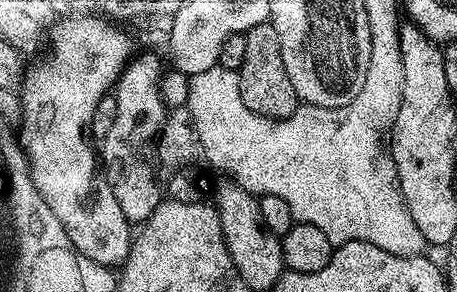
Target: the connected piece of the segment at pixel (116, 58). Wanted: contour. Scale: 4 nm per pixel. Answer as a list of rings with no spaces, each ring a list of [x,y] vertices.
[[[96,18],[79,19],[69,32],[60,34],[61,48],[54,52],[50,64],[44,69],[35,66],[29,69],[29,85],[20,92],[20,143],[26,153],[32,182],[36,190],[40,190],[56,218],[60,218],[72,246],[76,246],[76,250],[92,262],[107,266],[125,265],[126,255],[130,253],[132,243],[132,225],[124,218],[120,202],[116,202],[114,187],[106,180],[106,173],[100,167],[99,153],[88,139],[87,132],[97,103],[118,83],[118,77],[135,55],[136,49],[129,34],[131,35],[129,31],[121,27],[111,26]]]

